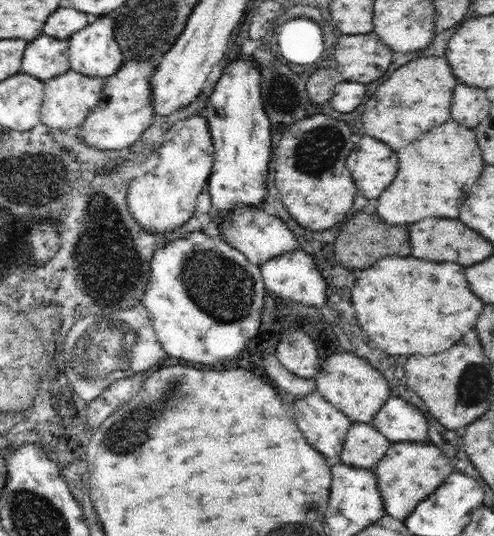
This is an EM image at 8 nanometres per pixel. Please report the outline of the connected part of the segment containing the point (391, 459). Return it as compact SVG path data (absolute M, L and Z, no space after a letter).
M428 442L391 443L375 468L378 491L382 495L386 514L398 520L406 520L408 512L412 512L412 508L416 508L420 500L432 494L444 482L446 476L452 474L452 466L446 460L446 456L440 452L438 446L428 444Z

